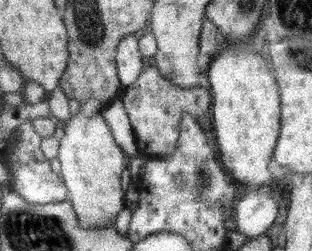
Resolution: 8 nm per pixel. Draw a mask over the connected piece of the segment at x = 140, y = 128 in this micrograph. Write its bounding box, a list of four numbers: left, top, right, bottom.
[121,64,210,159]

